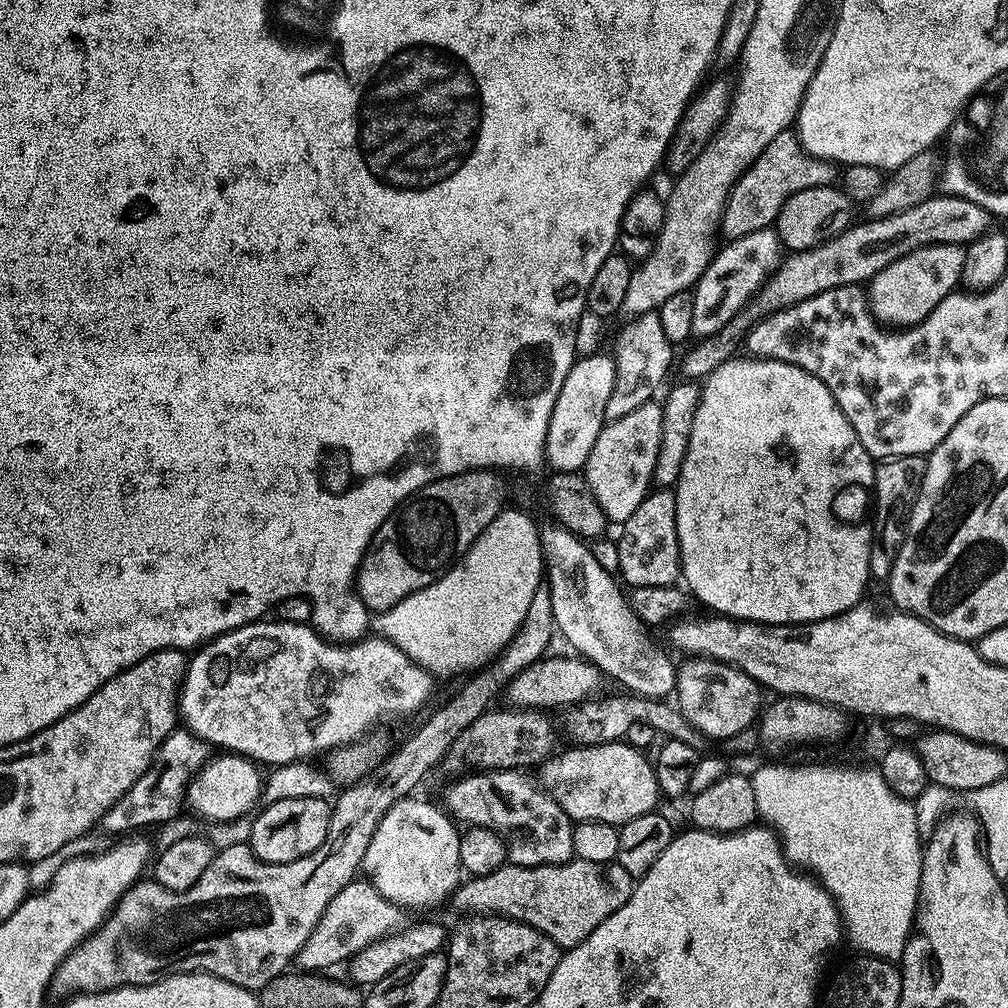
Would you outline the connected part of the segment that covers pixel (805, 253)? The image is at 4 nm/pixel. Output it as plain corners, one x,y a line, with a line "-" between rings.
933,194
926,198
926,202
910,206
910,210
902,210
893,216
868,218
865,219
865,224
853,223
846,231
825,244
785,255
780,271
773,275
763,291
747,308
743,308
733,320
726,322
722,330
718,330
712,336
697,339
697,344
693,348
683,349
685,352
680,356
679,379
684,382
703,381
714,370
718,370
722,362
733,359
732,343
736,339
737,343
757,320
769,316
771,312
789,308
806,298
814,298
814,294
822,294
838,286
863,285
872,280
874,274
878,274
878,270
886,270
890,262
919,248
935,244
967,246
989,227
988,220
990,221
990,213
966,198

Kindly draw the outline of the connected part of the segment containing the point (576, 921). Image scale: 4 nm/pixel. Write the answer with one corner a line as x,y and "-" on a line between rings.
573,858
565,864
540,864
537,868
505,862
485,876
465,879
450,903
464,912
460,914
503,916
528,924
567,950
602,926
630,898
633,887
634,878
615,862
599,864

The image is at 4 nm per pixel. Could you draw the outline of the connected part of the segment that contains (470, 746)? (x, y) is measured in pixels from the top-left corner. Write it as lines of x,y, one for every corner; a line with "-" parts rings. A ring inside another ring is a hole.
515,706
497,707
482,713
452,744
451,759
469,764
472,770
531,769
531,764
543,765
557,751
556,728
547,711

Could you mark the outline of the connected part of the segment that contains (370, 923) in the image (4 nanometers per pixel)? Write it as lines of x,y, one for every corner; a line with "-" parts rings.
367,879
351,880
342,890
338,890
334,902
330,902
326,914
322,914
318,926
314,926
310,938
306,938
300,948
299,967
304,970
326,970
322,968
340,964
343,960
344,963
351,961
352,957
357,956
366,946
395,933
401,927
400,912
401,905
387,900

